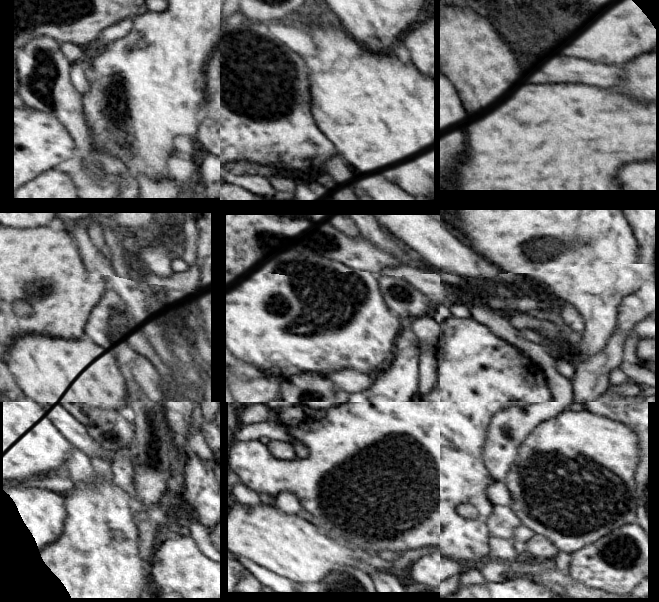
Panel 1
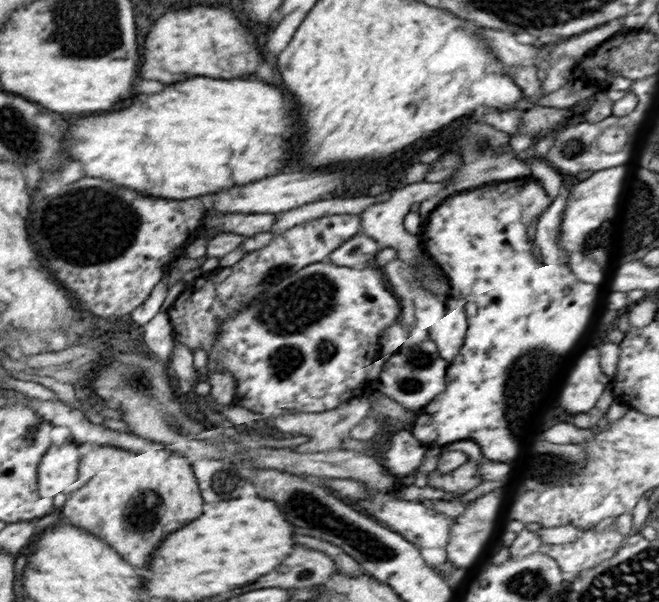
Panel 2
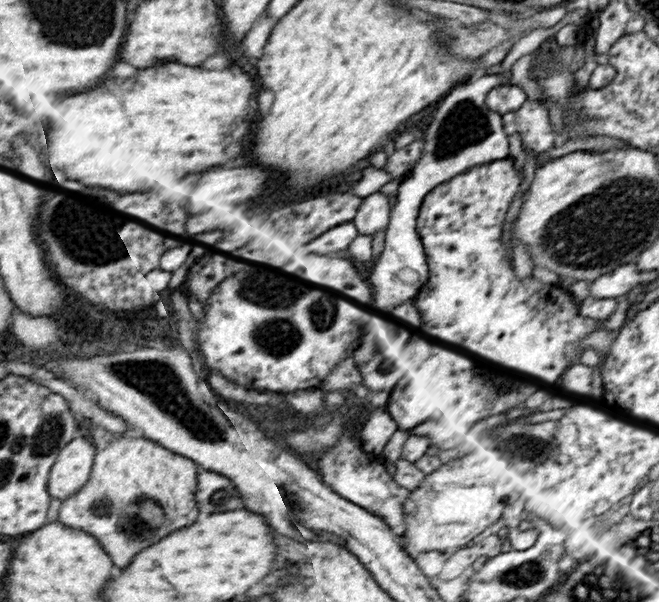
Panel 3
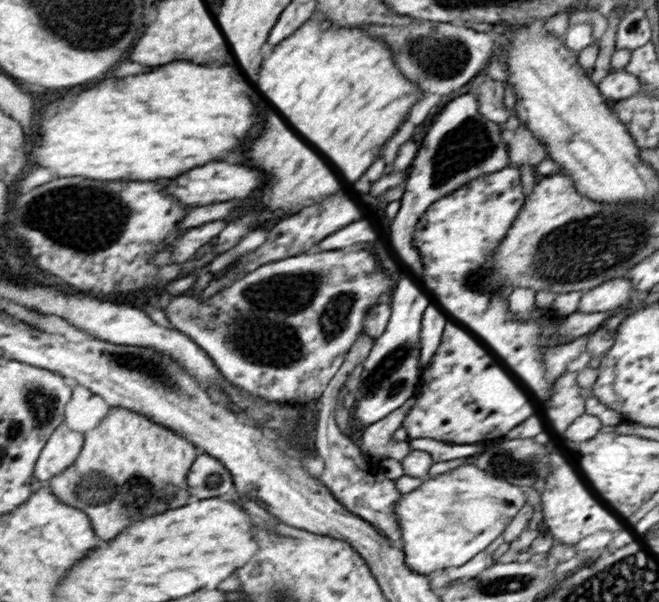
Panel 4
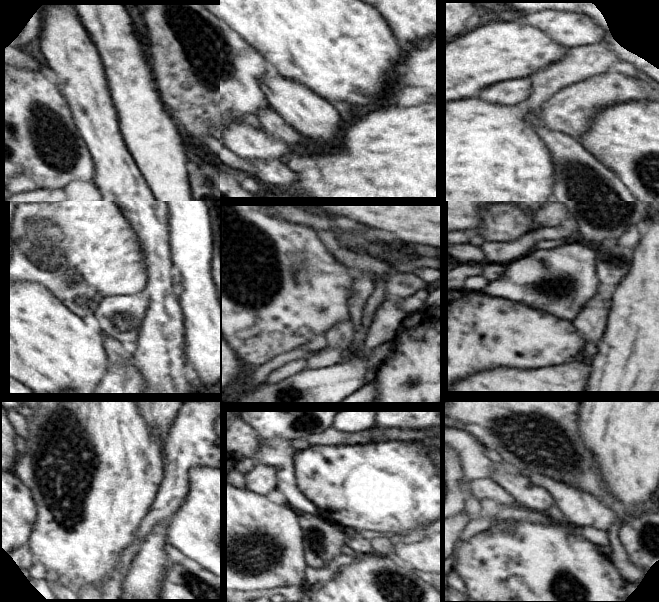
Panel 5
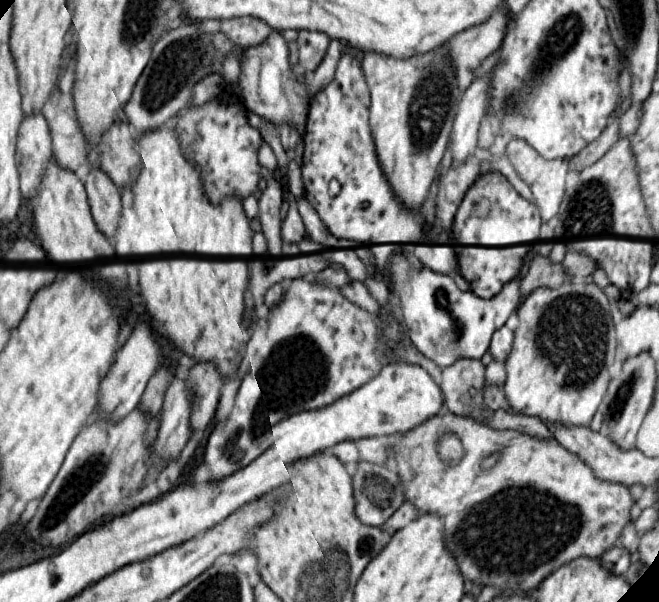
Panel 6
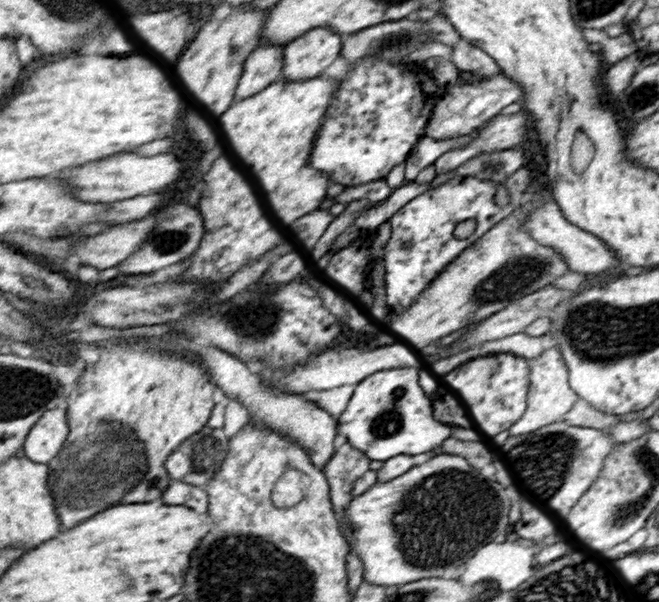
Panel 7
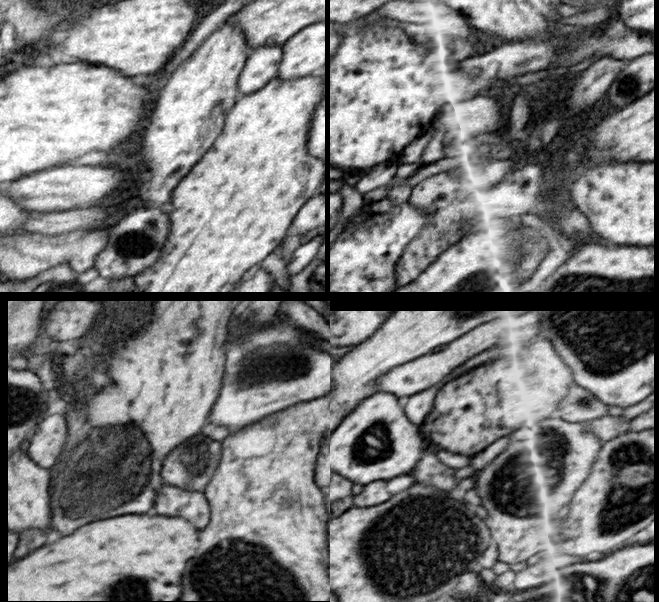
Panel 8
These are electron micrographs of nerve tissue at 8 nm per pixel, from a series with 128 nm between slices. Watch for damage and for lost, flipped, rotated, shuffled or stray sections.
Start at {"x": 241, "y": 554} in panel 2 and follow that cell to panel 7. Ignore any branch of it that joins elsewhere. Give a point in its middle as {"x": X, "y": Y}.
{"x": 128, "y": 556}

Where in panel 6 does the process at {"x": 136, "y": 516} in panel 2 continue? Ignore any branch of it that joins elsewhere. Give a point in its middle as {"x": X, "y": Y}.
{"x": 311, "y": 509}

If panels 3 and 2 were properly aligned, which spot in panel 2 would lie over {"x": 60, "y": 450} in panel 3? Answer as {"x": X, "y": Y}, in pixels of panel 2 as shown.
{"x": 43, "y": 445}

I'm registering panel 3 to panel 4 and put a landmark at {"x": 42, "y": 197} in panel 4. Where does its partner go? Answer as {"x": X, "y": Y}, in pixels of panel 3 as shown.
{"x": 50, "y": 205}

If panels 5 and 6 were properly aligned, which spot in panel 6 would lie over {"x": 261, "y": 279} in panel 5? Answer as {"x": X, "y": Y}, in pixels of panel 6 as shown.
{"x": 311, "y": 357}

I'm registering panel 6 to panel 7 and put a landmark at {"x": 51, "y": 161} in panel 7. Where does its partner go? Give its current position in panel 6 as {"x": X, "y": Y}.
{"x": 50, "y": 450}

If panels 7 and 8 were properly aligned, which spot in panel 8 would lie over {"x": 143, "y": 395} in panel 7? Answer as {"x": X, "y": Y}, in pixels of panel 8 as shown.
{"x": 146, "y": 405}

